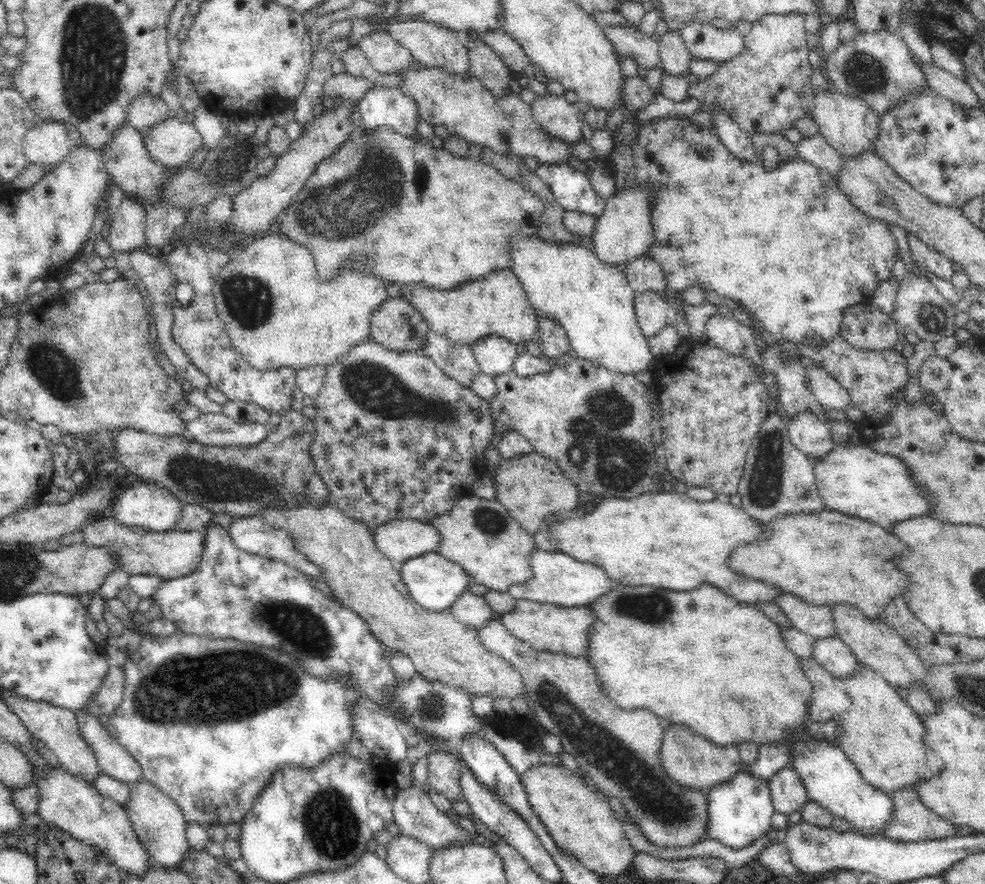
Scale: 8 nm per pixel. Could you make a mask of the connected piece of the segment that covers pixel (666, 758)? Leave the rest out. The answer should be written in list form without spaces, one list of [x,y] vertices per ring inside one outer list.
[[[670,725],[664,731],[659,752],[660,762],[664,772],[674,783],[686,789],[710,790],[732,780],[733,775],[741,772],[744,762],[739,755],[736,745],[718,746],[715,742],[699,733],[694,732],[687,725]]]

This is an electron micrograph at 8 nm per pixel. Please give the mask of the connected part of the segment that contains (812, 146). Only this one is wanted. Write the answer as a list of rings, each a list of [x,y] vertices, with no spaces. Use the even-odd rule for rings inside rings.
[[[819,132],[811,137],[803,137],[795,145],[800,159],[826,170],[832,177],[842,172],[842,161],[845,157],[832,148]]]

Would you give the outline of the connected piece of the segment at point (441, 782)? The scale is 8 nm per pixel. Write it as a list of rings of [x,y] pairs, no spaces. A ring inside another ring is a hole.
[[[444,751],[425,756],[428,761],[427,783],[431,790],[446,795],[451,801],[464,800],[459,782],[459,759]]]

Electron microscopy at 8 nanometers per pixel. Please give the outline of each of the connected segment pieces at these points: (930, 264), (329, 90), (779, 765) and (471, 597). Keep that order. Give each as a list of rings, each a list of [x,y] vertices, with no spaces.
[[[908,234],[908,240],[911,258],[918,267],[925,268],[942,280],[950,280],[953,276],[952,263],[946,256],[930,248],[918,236]]]
[[[344,72],[334,74],[324,84],[323,96],[344,97],[348,101],[360,102],[366,92],[373,88],[373,82],[363,77],[354,77]]]
[[[785,742],[762,743],[759,745],[757,759],[751,764],[750,774],[769,780],[779,770],[791,766],[789,746]]]
[[[464,592],[451,604],[449,612],[462,624],[470,625],[479,631],[492,620],[493,610],[482,595]]]

